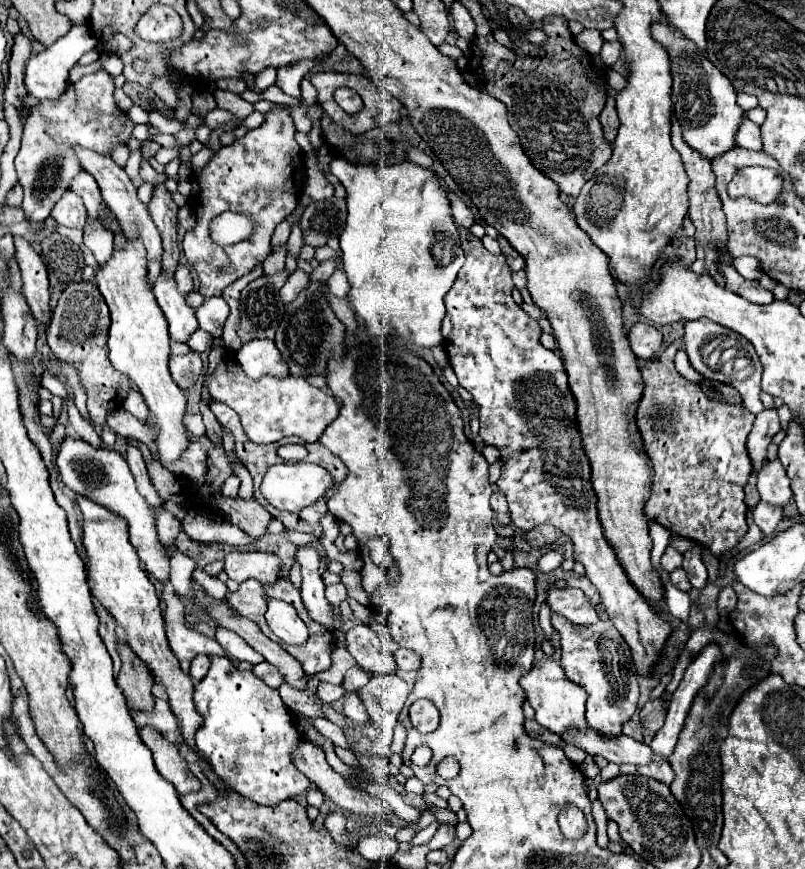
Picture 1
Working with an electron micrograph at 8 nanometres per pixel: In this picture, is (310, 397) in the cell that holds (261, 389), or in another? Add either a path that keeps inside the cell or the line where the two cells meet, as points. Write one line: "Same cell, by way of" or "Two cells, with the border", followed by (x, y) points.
Same cell, by way of (304, 394)

